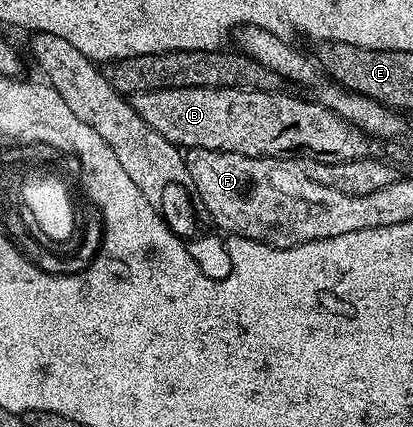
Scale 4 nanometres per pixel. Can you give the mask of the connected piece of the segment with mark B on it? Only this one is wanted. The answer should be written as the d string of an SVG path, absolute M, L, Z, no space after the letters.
M165 89L133 94L129 103L148 127L186 151L211 149L249 157L289 158L297 155L328 163L364 159L372 153L371 138L343 117L318 104L317 100L289 97L285 91Z

